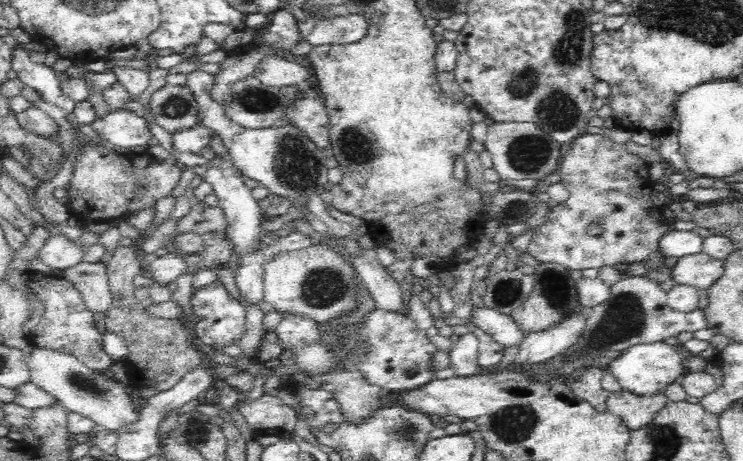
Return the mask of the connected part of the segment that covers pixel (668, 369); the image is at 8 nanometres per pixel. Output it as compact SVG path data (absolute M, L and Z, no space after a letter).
M664 341L649 344L636 345L619 355L614 362L606 368L616 377L622 386L622 391L634 394L636 397L657 397L668 390L668 386L676 384L678 380L684 381L687 377L688 365L678 348L664 343Z

